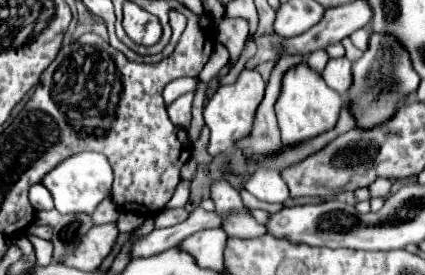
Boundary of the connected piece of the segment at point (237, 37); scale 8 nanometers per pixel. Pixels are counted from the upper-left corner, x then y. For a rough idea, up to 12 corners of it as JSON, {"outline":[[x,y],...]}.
{"outline":[[244,18],[216,22],[218,40],[236,64],[248,36]]}

